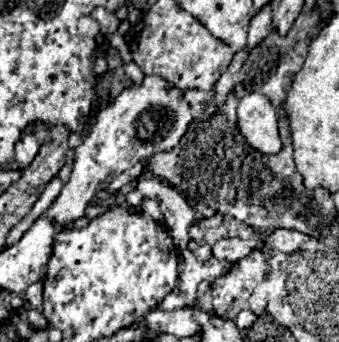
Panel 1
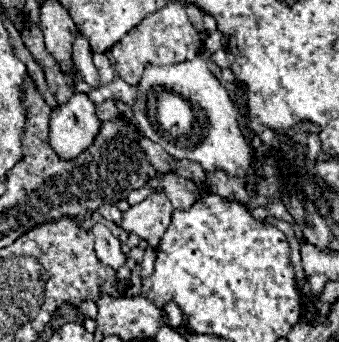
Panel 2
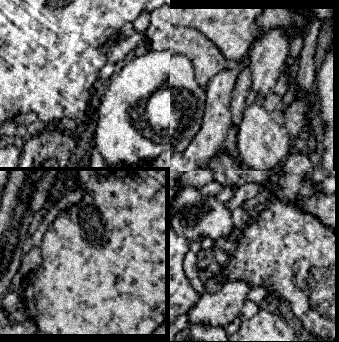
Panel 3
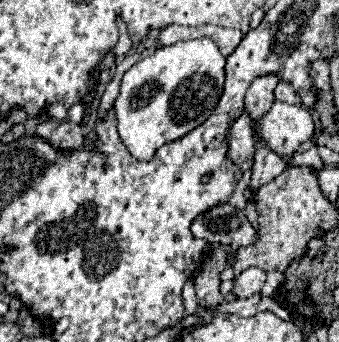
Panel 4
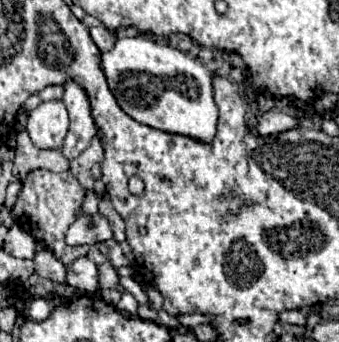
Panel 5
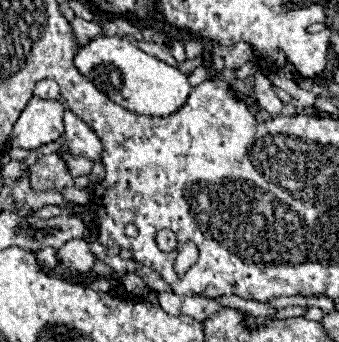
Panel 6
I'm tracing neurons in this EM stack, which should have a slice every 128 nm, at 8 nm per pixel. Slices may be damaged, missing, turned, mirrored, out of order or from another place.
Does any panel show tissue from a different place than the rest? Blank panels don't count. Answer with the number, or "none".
none

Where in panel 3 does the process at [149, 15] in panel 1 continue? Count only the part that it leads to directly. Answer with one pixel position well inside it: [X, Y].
[167, 29]

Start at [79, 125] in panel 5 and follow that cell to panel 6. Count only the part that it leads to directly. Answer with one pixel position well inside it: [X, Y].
[81, 140]

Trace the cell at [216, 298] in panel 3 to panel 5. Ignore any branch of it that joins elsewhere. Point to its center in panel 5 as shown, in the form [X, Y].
[82, 276]

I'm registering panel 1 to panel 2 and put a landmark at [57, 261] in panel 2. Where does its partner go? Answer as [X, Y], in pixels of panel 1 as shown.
[281, 261]

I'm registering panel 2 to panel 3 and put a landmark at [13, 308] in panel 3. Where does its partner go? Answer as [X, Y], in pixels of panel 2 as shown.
[320, 316]

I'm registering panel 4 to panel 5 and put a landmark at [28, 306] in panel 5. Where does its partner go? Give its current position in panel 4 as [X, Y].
[310, 306]

